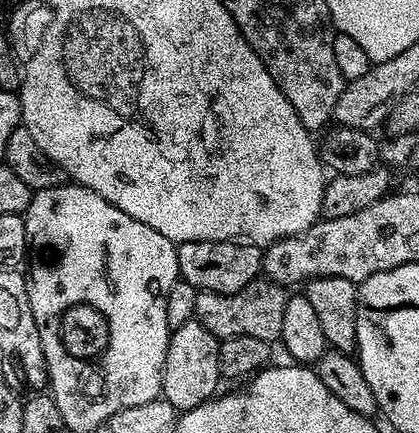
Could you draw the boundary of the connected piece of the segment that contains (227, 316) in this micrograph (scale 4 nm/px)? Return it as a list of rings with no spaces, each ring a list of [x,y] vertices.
[[[262,276],[249,282],[240,292],[213,294],[207,290],[196,296],[194,318],[218,339],[232,336],[256,336],[256,340],[274,344],[281,339],[280,328],[284,325],[284,304],[288,297],[287,287],[278,285]]]

